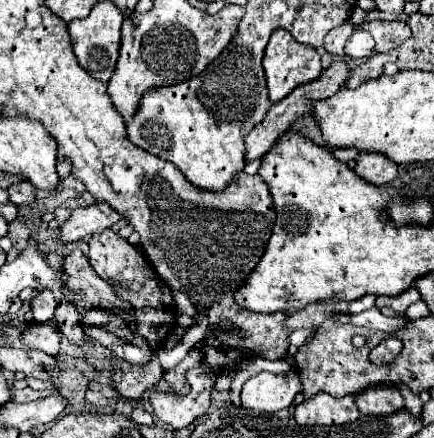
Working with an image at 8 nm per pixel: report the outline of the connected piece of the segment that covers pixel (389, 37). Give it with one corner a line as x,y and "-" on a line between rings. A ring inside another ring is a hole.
372,20
360,26
360,30
366,30
372,34
372,38
376,40
376,52
390,52
392,48
398,48
412,32
410,26
406,22
394,20

